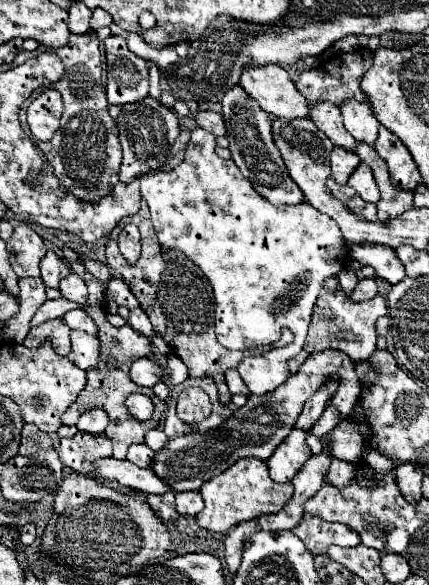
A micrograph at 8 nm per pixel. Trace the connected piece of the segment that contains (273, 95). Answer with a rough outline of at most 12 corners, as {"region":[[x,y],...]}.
{"region":[[282,66],[246,68],[240,86],[276,118],[308,118]]}

